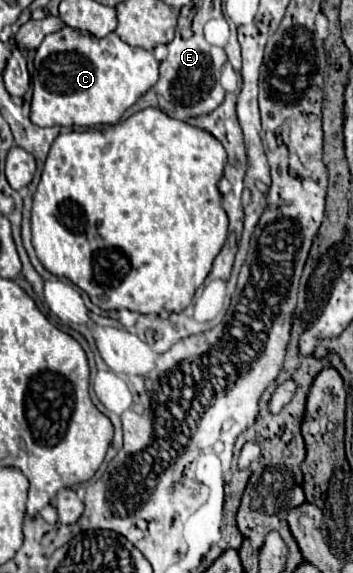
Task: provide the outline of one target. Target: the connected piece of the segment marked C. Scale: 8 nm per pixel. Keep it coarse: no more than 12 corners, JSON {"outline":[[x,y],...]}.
{"outline":[[73,27],[35,55],[37,127],[113,125],[159,79],[147,49]]}

